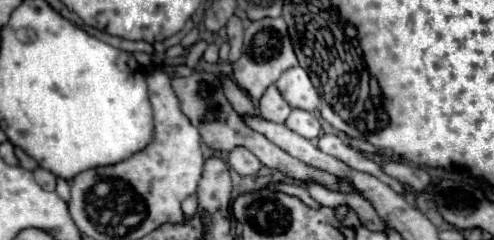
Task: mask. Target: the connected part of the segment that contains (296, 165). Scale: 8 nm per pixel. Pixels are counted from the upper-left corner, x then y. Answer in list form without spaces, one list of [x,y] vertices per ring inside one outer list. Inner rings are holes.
[[[194,71],[190,77],[172,77],[172,89],[176,91],[176,95],[180,97],[180,105],[182,105],[182,113],[200,129],[200,131],[208,131],[214,133],[214,145],[220,151],[232,151],[234,147],[246,147],[248,151],[252,151],[266,167],[276,169],[286,173],[290,179],[302,181],[302,183],[318,183],[326,189],[332,191],[340,191],[340,193],[356,193],[356,189],[352,187],[350,181],[336,177],[332,173],[324,173],[322,169],[316,169],[292,155],[288,155],[286,151],[282,151],[280,147],[276,147],[274,143],[270,143],[264,135],[252,131],[242,117],[232,109],[232,105],[226,101],[224,93],[222,93],[222,83],[214,73],[206,73],[206,71]],[[222,143],[222,145],[218,145]]]

